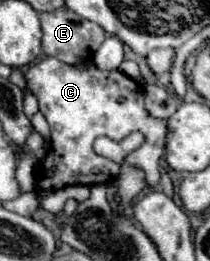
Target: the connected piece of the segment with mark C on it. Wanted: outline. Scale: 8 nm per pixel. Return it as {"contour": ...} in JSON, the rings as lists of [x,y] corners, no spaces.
{"contour":[[[43,58],[41,62],[33,64],[27,72],[25,78],[29,82],[29,90],[37,96],[39,100],[39,110],[43,112],[43,116],[49,122],[51,128],[51,148],[47,152],[47,156],[37,164],[37,194],[39,196],[49,196],[61,188],[65,188],[67,184],[99,184],[99,182],[107,182],[111,176],[119,176],[121,166],[109,158],[99,156],[93,150],[93,142],[99,136],[107,136],[115,142],[121,142],[123,138],[127,138],[131,132],[139,130],[145,134],[145,142],[133,150],[131,154],[125,156],[125,162],[141,168],[145,172],[145,182],[149,188],[153,188],[155,184],[159,184],[161,180],[161,172],[159,172],[159,160],[165,152],[165,142],[167,142],[167,120],[161,118],[153,118],[143,102],[143,88],[129,76],[125,76],[119,70],[113,72],[105,72],[99,68],[75,68],[63,62],[57,62],[57,58]]]}

